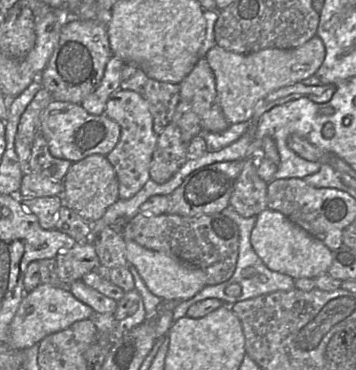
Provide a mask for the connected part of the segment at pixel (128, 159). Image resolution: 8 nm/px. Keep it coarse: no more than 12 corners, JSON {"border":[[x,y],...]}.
{"border":[[118,89],[105,115],[121,128],[106,157],[119,199],[150,179],[159,134],[148,102]]}

